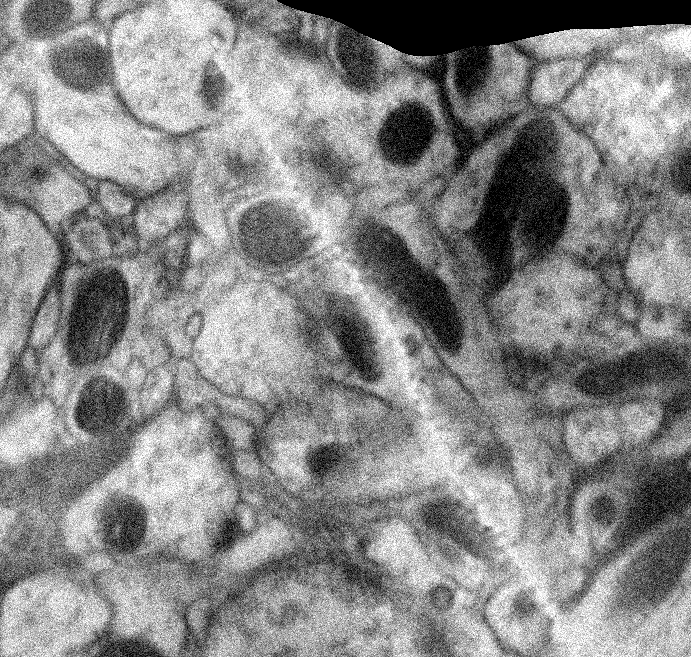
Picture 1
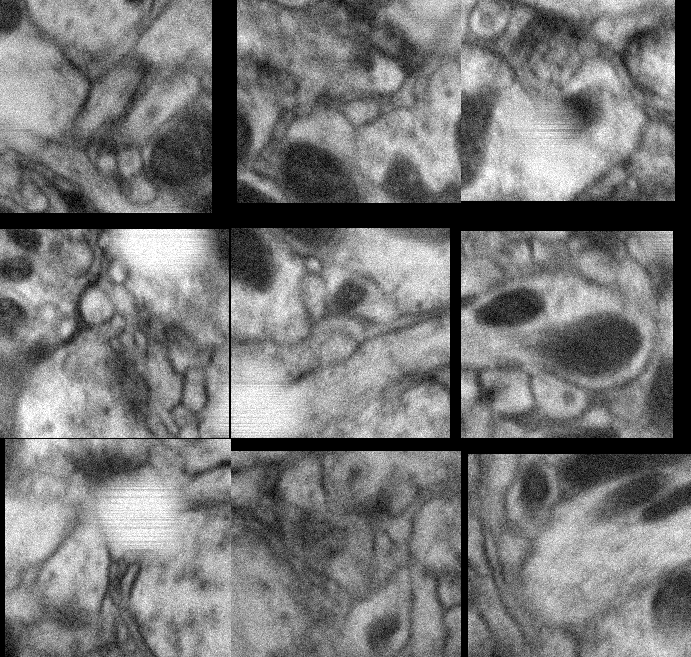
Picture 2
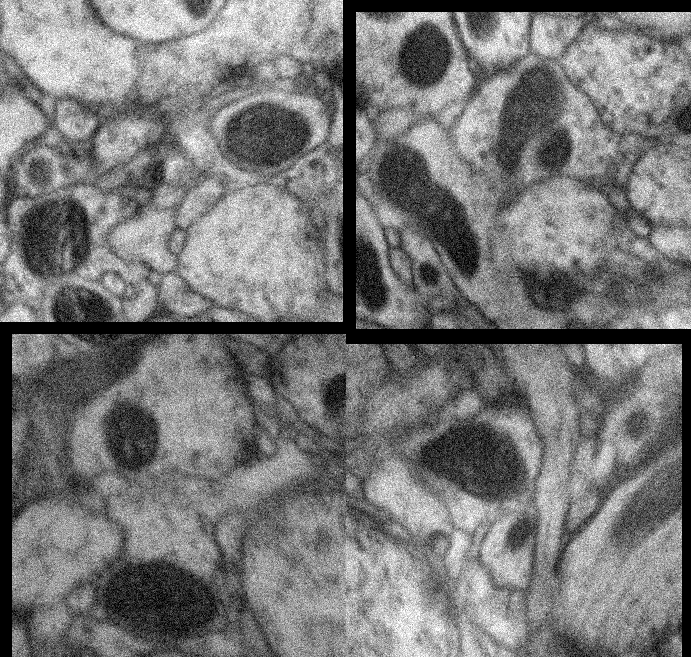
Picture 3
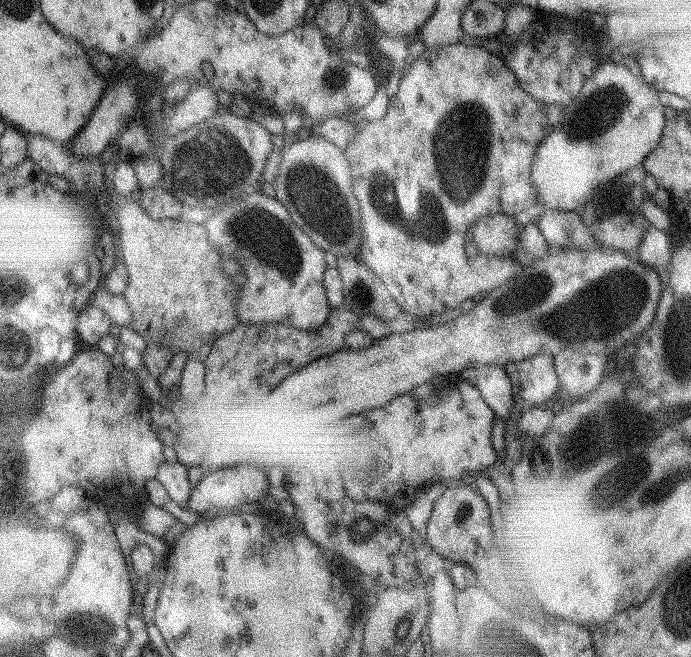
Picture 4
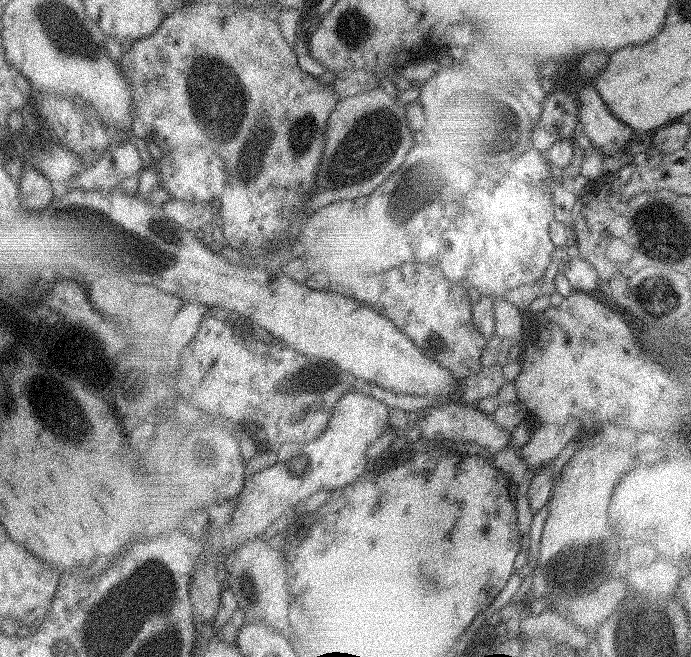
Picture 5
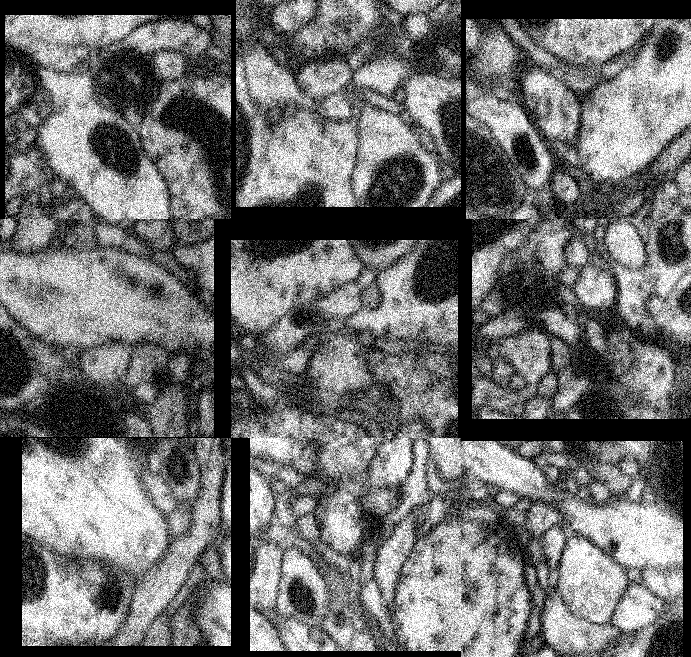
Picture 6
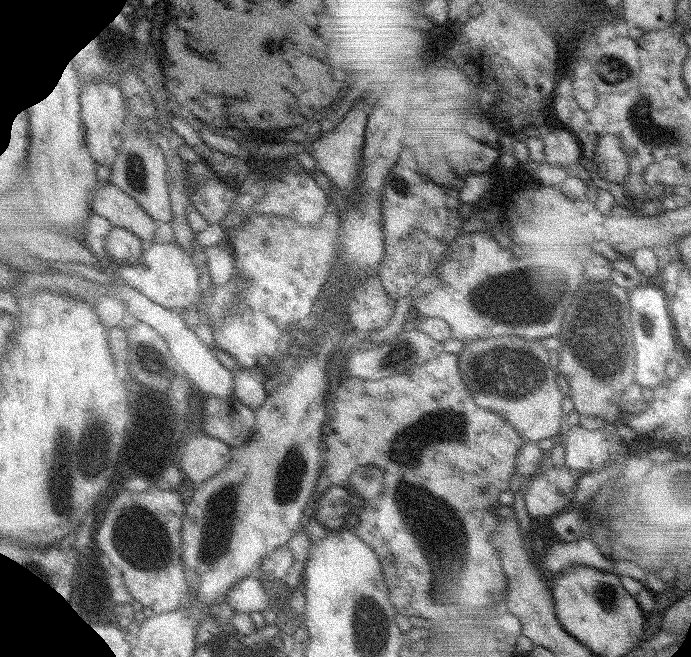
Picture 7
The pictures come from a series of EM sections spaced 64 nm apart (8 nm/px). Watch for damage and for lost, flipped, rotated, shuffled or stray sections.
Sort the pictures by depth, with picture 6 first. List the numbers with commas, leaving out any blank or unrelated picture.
6, 7, 2, 4, 5, 1, 3

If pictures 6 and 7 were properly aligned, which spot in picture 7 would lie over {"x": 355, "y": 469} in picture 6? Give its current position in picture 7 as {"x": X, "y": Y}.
{"x": 270, "y": 222}

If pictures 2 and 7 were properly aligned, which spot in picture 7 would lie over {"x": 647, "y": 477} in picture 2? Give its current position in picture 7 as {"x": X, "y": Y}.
{"x": 105, "y": 456}

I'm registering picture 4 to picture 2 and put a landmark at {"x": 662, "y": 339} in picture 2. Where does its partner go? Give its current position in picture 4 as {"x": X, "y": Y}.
{"x": 672, "y": 289}

